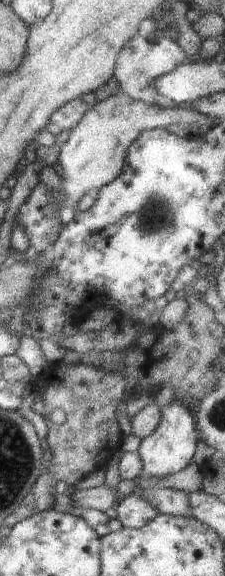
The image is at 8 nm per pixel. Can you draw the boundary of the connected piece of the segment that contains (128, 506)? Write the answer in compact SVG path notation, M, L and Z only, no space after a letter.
M135 494L125 497L117 505L116 511L117 520L121 522L123 528L141 528L159 514L146 498Z

